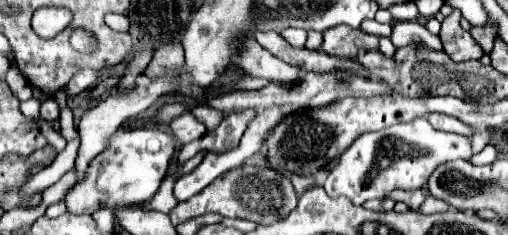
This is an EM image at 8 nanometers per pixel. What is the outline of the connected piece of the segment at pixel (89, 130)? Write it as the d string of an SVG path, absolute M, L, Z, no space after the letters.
M140 74L140 78L136 78L136 86L132 86L132 90L124 90L124 94L110 94L106 100L100 100L98 106L90 108L78 122L78 132L80 132L80 150L78 150L78 158L76 158L76 168L78 168L78 174L84 176L86 168L88 168L88 162L100 154L104 148L106 148L106 140L114 134L114 130L128 118L134 118L138 114L142 114L146 108L150 108L162 94L166 92L172 92L174 86L172 84L166 84L166 80L158 80L158 82L152 82L148 80L144 74Z

